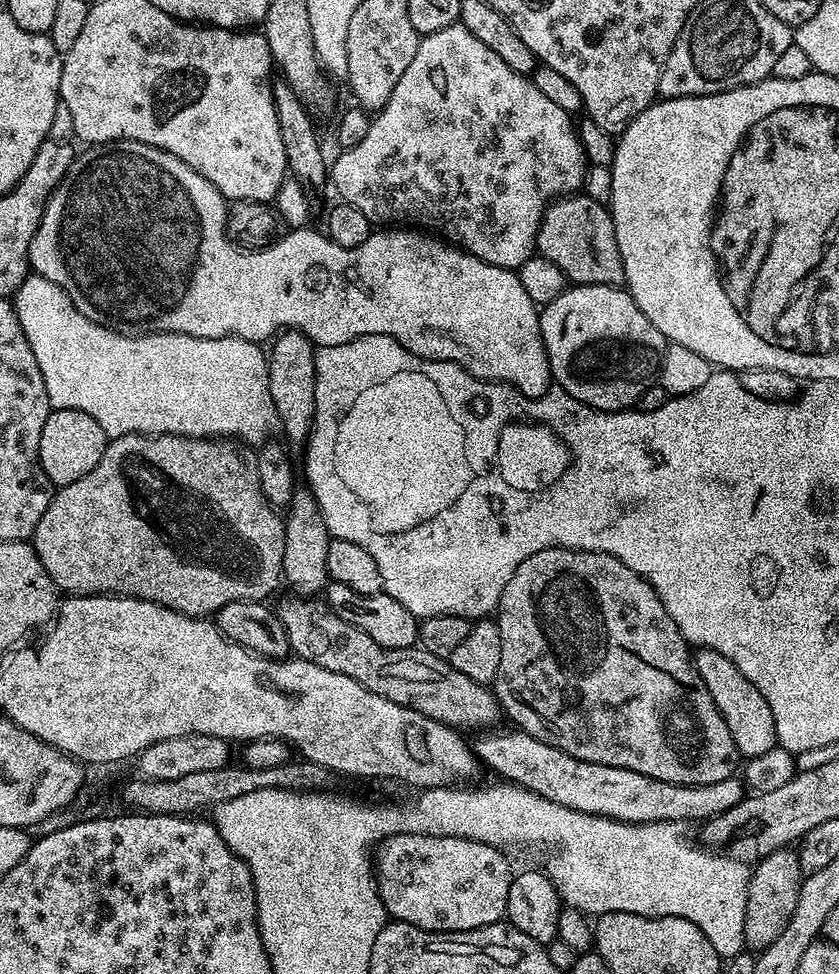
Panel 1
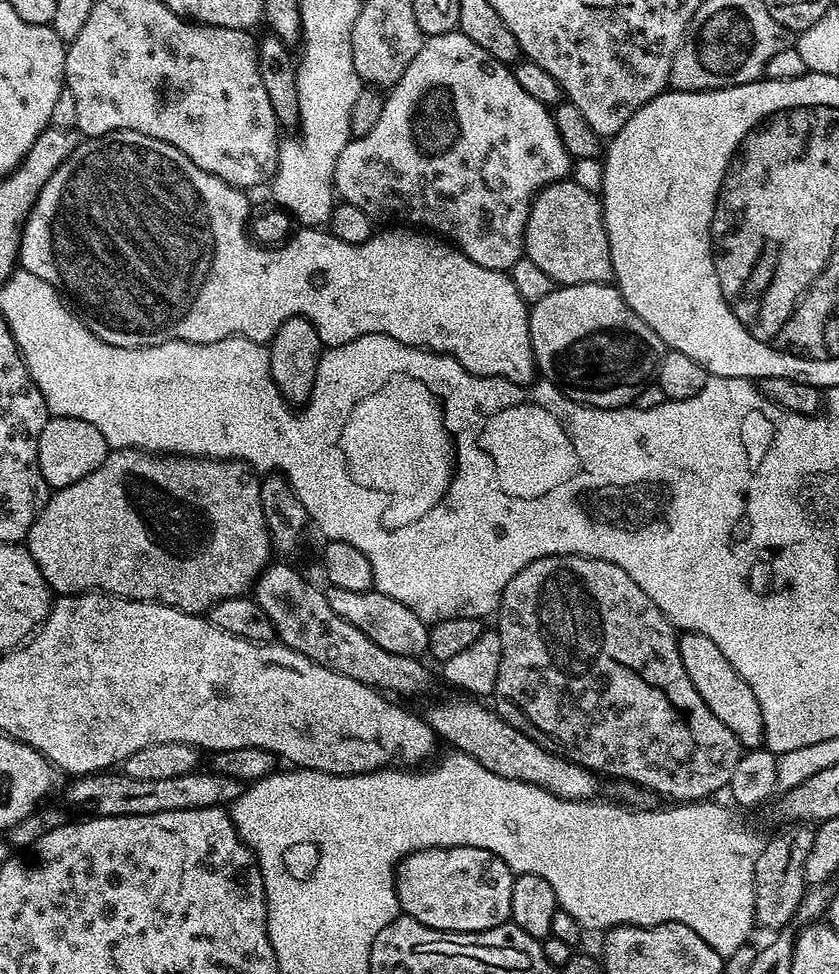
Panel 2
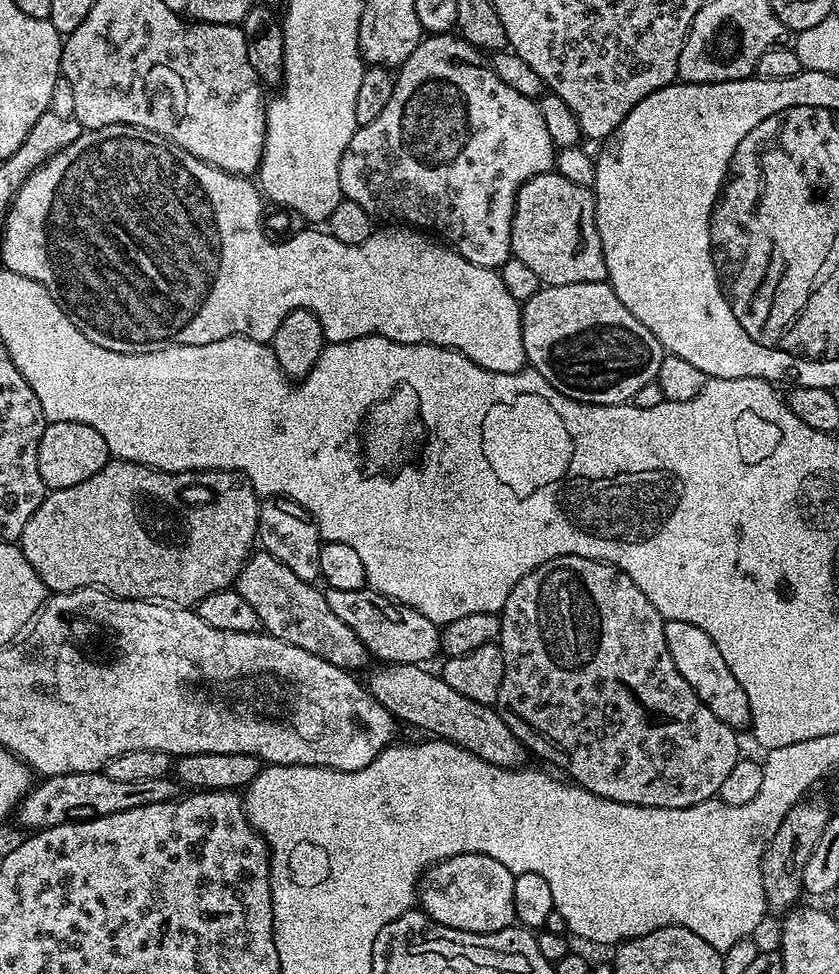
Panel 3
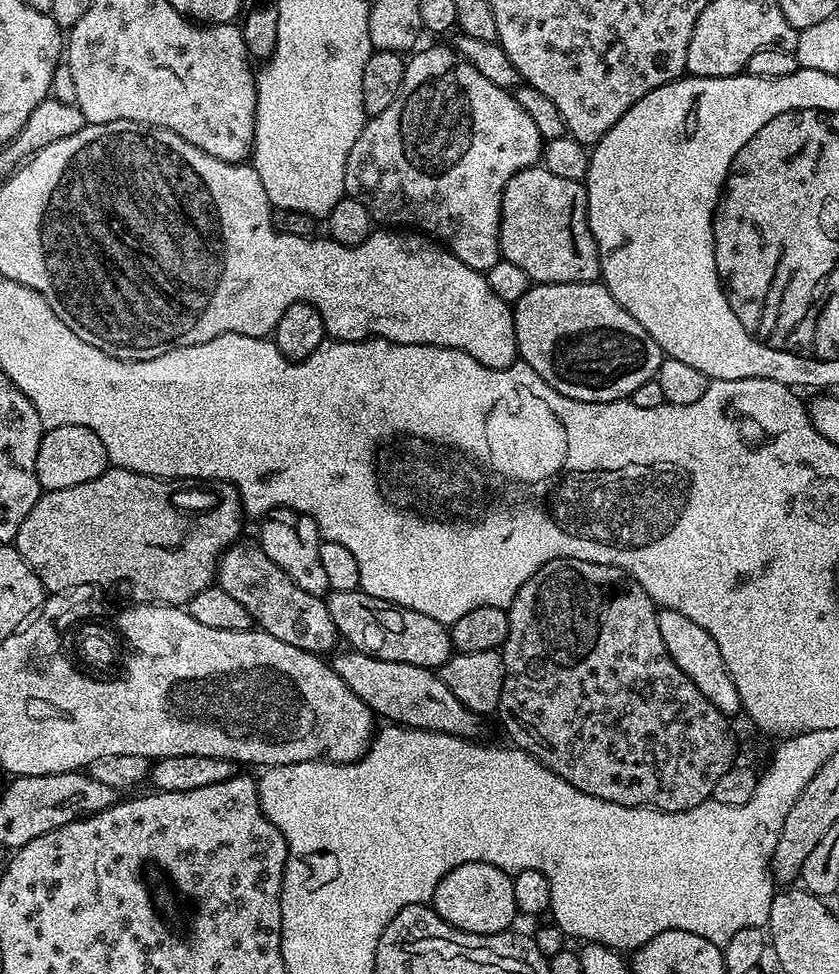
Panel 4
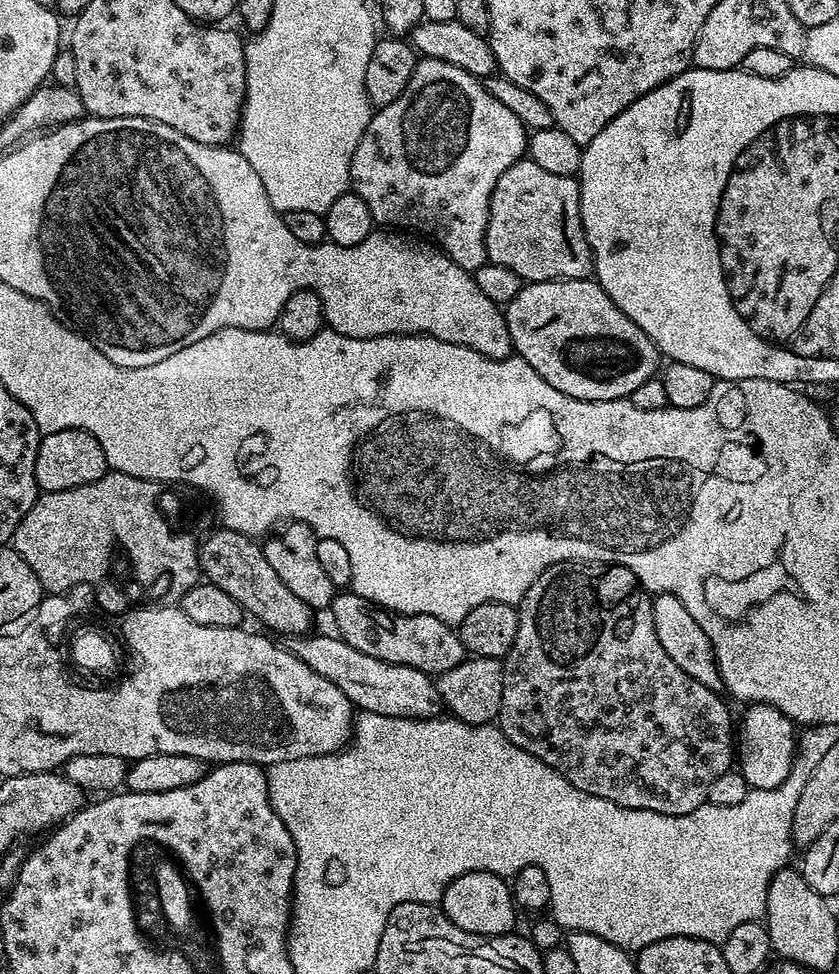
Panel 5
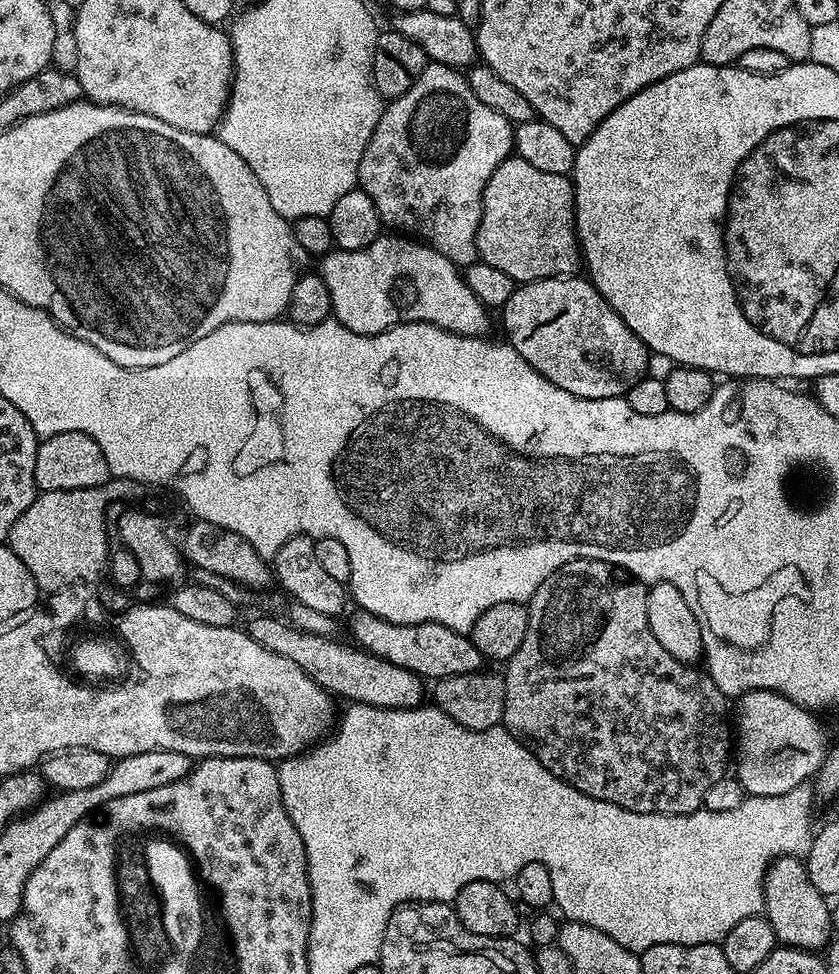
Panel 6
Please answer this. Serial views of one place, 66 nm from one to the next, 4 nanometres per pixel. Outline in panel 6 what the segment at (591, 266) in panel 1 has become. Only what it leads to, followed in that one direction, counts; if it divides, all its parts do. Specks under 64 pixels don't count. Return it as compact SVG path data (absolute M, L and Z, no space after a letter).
M515 154L507 156L498 170L490 174L481 206L476 235L479 263L510 274L517 285L551 276L571 276L581 271L574 190L568 176L537 170Z

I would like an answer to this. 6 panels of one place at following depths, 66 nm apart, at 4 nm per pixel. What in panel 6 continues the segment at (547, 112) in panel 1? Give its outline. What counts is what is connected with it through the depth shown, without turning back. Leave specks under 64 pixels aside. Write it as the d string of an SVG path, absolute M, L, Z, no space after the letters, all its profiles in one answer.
M430 62L422 70L422 74L418 74L418 78L410 86L410 90L406 90L406 94L402 94L397 100L391 101L385 107L382 115L380 115L378 126L362 154L362 162L358 162L358 187L366 194L370 194L370 202L374 202L374 206L380 215L381 225L385 229L407 234L409 237L428 244L434 250L438 250L438 254L450 258L450 262L454 262L457 266L475 264L478 260L476 235L478 234L478 222L482 214L482 194L490 174L494 174L494 170L498 170L498 166L507 156L513 155L513 131L514 125L512 121L502 114L498 114L498 110L490 110L490 106L478 102L478 98L474 95L474 90L470 90L467 75L463 71L451 68L445 64L433 64Z

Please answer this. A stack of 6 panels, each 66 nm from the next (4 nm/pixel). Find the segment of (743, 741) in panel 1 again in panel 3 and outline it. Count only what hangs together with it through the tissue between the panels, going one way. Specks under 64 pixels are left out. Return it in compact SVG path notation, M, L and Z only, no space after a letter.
M665 620L666 646L670 650L670 658L674 658L674 666L678 666L678 674L690 682L690 690L710 706L710 711L718 722L726 722L726 726L737 730L747 729L752 723L750 701L746 698L746 690L738 678L730 671L730 666L722 659L718 646L714 646L714 638L706 630L698 630L698 626L690 626L690 622Z

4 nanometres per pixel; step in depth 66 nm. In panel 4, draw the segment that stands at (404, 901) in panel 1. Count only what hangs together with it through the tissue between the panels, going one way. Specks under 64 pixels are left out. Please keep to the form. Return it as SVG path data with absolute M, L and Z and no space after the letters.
M466 862L447 872L438 882L430 904L450 926L479 936L509 931L518 920L512 876L486 862Z

